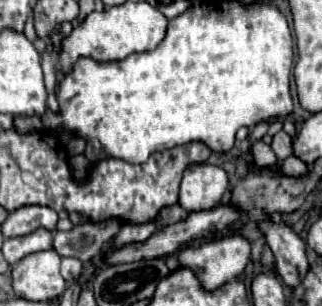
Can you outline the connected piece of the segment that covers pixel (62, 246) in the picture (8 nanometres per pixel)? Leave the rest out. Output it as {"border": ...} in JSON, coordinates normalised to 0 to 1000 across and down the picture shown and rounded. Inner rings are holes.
{"border":[[[332,716],[314,729],[233,735],[220,755],[171,755],[165,814],[189,840],[233,840],[270,859],[314,820],[326,794],[357,781],[370,742],[376,742],[370,716]]]}

